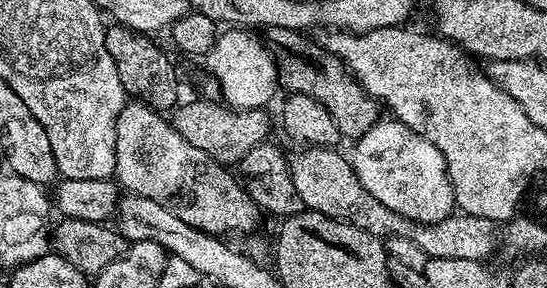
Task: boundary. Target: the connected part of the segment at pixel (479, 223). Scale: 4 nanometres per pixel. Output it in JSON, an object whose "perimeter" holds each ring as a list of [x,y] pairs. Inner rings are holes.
{"perimeter":[[[303,147],[296,157],[290,158],[293,187],[297,195],[301,195],[301,203],[312,213],[320,213],[338,221],[349,223],[353,227],[361,227],[361,231],[369,231],[369,235],[383,239],[400,237],[411,239],[427,253],[428,258],[444,257],[445,259],[469,259],[482,261],[495,249],[499,237],[495,234],[496,222],[480,217],[469,217],[459,211],[433,225],[422,225],[413,219],[405,219],[405,215],[397,215],[385,207],[385,203],[377,203],[365,187],[361,187],[361,179],[357,179],[355,168],[346,156],[339,154],[335,147]]]}

